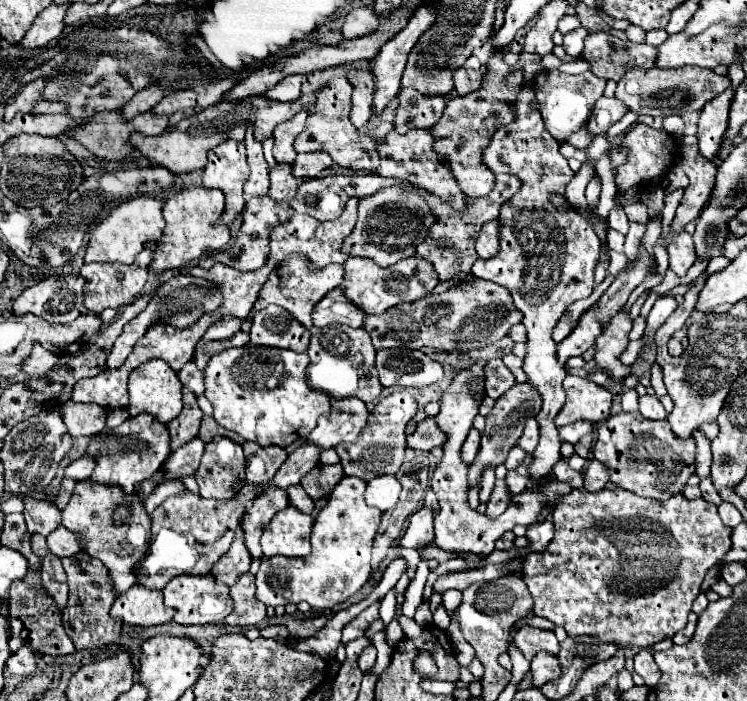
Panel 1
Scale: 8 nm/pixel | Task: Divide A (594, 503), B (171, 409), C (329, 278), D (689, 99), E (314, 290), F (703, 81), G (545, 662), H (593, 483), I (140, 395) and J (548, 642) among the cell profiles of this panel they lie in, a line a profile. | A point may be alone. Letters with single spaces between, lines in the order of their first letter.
A
B I
C E
D F
G
H
J

